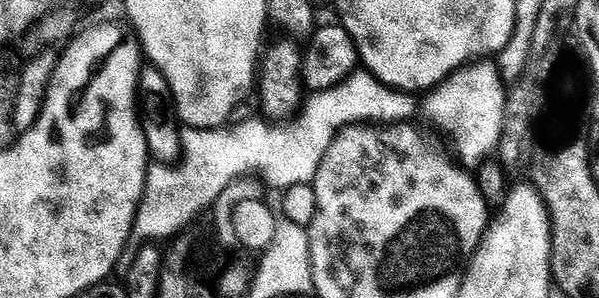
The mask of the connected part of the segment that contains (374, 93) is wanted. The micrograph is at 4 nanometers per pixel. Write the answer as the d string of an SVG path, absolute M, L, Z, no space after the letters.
M359 68L348 75L343 82L328 90L310 95L313 108L317 112L305 112L299 128L289 128L285 124L285 134L281 136L281 124L275 124L273 142L259 144L253 160L239 160L231 166L219 168L219 162L203 162L203 148L208 140L206 130L188 129L182 135L182 159L174 165L163 163L148 165L147 183L143 189L143 200L137 216L133 220L133 238L139 244L159 244L162 238L174 239L202 210L210 211L221 192L238 178L256 177L264 185L282 192L291 186L306 186L314 183L317 168L329 144L347 126L356 124L403 124L415 110L415 102L410 93L390 89L378 82L366 70Z

